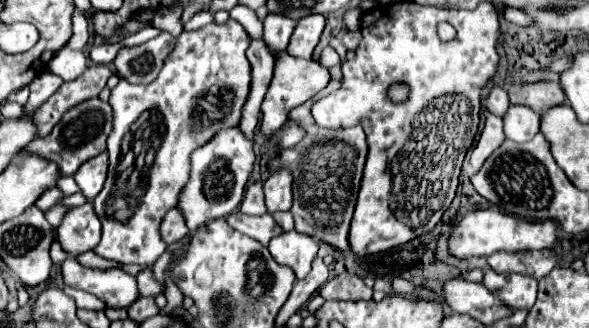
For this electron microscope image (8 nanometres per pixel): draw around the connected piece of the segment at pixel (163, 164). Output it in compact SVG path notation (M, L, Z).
M228 19L224 25L216 25L210 23L202 29L196 31L182 31L182 35L176 41L174 51L168 55L168 59L164 61L164 67L158 75L156 81L152 81L150 85L130 85L128 81L122 81L114 87L114 93L110 93L110 105L114 111L114 127L112 133L108 135L108 157L110 157L110 167L108 167L108 179L104 189L98 193L98 197L94 199L94 211L102 223L102 241L94 247L96 255L102 255L104 259L112 259L112 261L120 261L120 263L138 263L138 265L152 265L166 249L166 243L160 237L160 223L164 219L164 215L168 213L168 209L178 205L180 193L184 189L184 185L190 179L190 153L204 145L204 141L208 141L208 137L212 137L212 133L216 133L216 129L224 129L228 125L238 125L240 123L240 109L244 105L244 97L248 95L248 81L250 81L250 63L246 59L246 49L250 47L250 37L244 31L244 27L238 21Z

